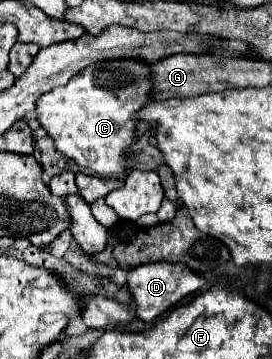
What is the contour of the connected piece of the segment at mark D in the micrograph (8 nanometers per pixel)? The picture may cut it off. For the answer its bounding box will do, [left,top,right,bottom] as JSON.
[127,262,205,322]

